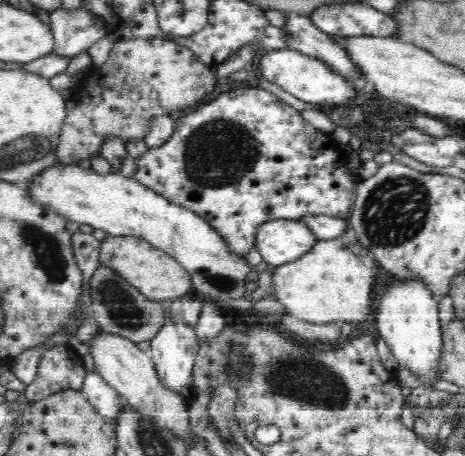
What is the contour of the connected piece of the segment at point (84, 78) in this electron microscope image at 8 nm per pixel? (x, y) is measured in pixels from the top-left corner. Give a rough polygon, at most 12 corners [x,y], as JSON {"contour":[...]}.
{"contour":[[119,36],[80,72],[55,152],[110,140],[200,106],[218,72],[162,36]]}

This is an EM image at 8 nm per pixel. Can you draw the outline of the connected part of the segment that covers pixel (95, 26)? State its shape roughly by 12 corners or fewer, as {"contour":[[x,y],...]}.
{"contour":[[85,6],[48,10],[52,52],[71,60],[108,34]]}

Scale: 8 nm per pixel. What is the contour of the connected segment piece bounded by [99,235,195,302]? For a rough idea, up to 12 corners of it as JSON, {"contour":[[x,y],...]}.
{"contour":[[109,235],[99,262],[154,301],[195,291],[190,272],[142,237]]}

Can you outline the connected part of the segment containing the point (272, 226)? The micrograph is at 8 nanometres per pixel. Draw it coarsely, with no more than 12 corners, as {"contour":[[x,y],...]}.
{"contour":[[272,219],[254,246],[268,265],[301,259],[320,239],[304,221]]}

